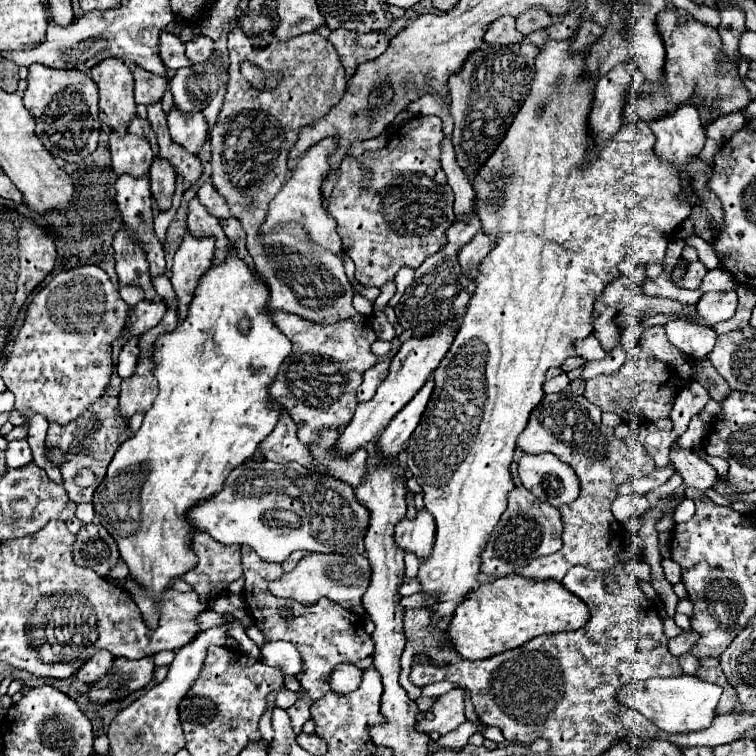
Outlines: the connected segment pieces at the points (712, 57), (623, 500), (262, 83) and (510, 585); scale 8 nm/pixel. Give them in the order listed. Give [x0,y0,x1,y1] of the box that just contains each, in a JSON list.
[[623,10,751,126],[611,494,651,522],[241,62,277,90],[449,576,589,660]]

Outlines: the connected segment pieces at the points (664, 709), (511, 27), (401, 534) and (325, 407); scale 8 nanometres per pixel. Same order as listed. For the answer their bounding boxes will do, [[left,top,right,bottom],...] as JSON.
[[617,676,723,734],[485,16,523,48],[395,510,435,560],[265,308,377,444]]

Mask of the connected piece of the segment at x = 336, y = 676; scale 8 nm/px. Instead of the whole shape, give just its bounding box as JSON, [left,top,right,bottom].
[329,664,361,694]

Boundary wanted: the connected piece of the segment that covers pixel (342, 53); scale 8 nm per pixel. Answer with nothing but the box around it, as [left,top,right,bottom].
[329,28,389,80]

